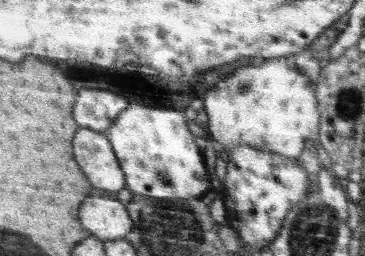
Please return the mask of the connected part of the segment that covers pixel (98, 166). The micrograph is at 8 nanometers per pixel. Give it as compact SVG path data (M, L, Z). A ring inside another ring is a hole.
M80 129L80 135L76 135L76 161L88 171L88 179L96 189L116 193L127 187L122 164L103 133Z

